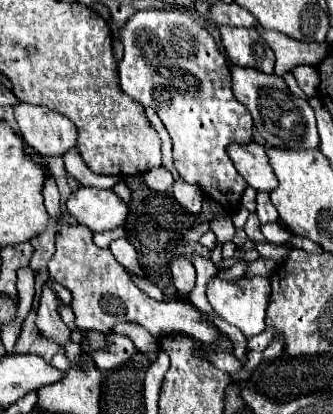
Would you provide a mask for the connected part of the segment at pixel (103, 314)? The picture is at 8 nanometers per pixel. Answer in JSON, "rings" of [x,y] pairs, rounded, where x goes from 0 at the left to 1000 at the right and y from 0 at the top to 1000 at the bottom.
{"rings":[[[138,408],[138,423],[144,428],[132,447],[132,495],[138,495],[138,510],[168,529],[168,543],[174,543],[168,611],[156,616],[144,635],[144,655],[168,684],[180,684],[186,693],[198,693],[216,708],[210,742],[228,761],[240,761],[228,766],[234,795],[288,795],[306,804],[330,804],[336,790],[354,780],[408,775],[438,800],[450,800],[462,814],[480,814],[517,800],[553,800],[577,814],[595,814],[595,824],[607,829],[637,829],[673,809],[649,790],[607,780],[601,751],[583,751],[577,737],[559,737],[541,727],[468,727],[468,722],[450,722],[438,708],[426,708],[402,688],[390,659],[342,626],[330,601],[306,601],[282,592],[276,558],[264,558],[264,548],[240,539],[204,543],[186,529],[174,452],[162,432],[150,428],[144,408]]]}

